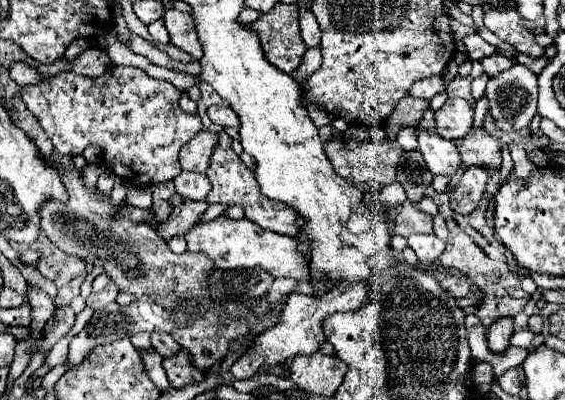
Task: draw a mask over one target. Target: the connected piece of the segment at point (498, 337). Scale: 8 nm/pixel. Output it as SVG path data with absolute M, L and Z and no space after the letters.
M503 318L503 320L493 322L491 328L487 330L487 348L493 354L507 352L507 348L511 346L509 344L511 334L513 334L513 320L511 318Z

